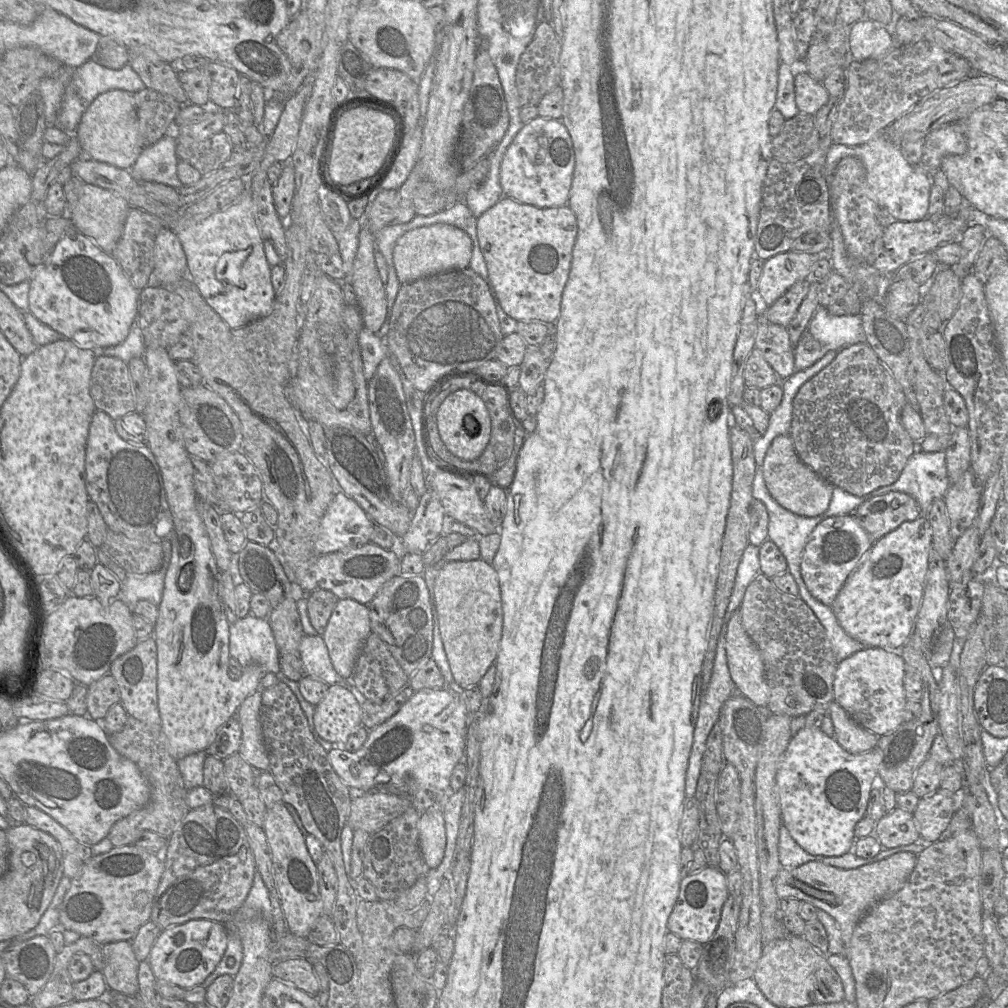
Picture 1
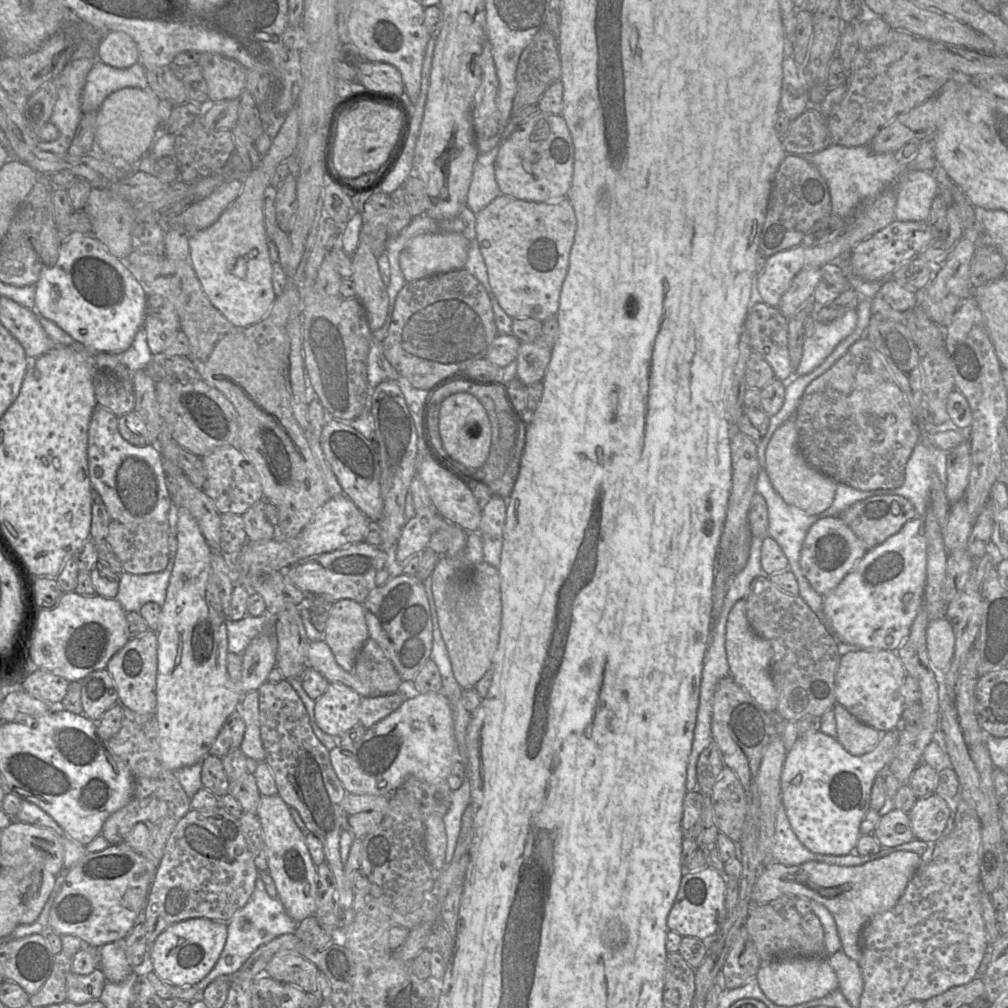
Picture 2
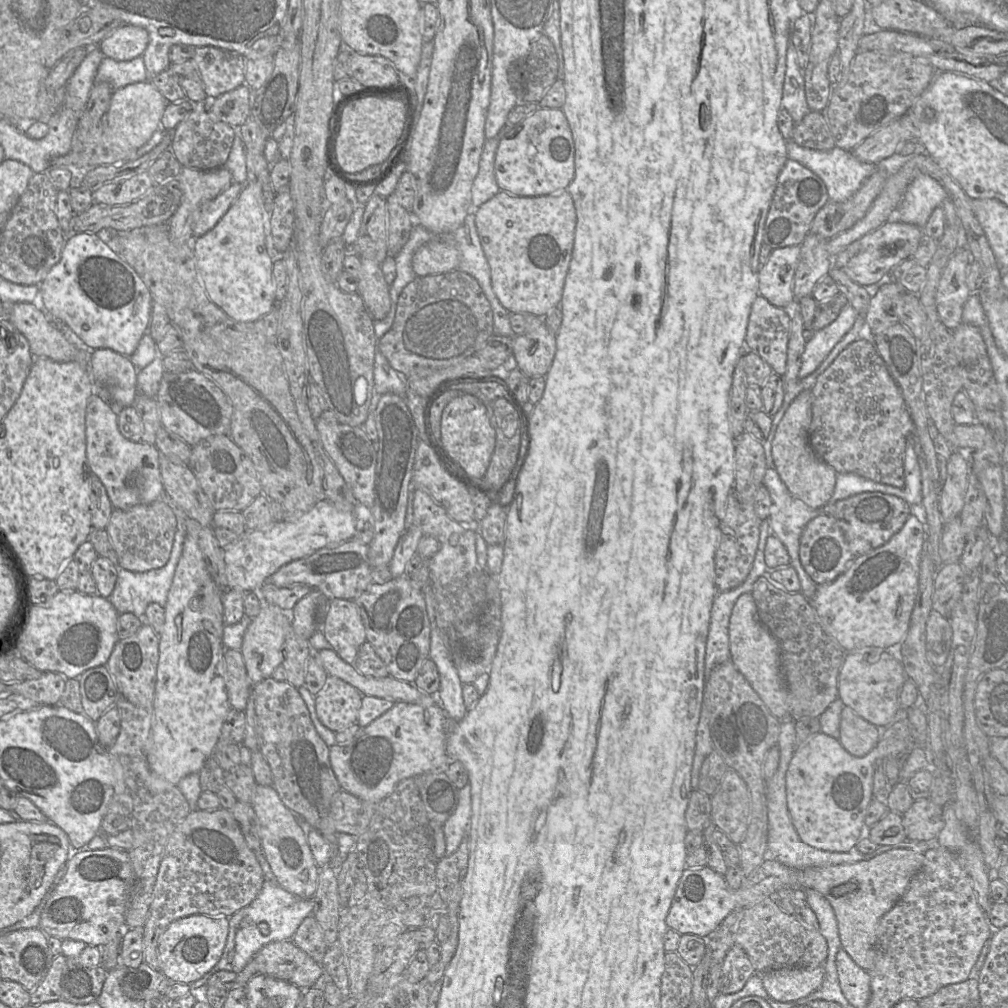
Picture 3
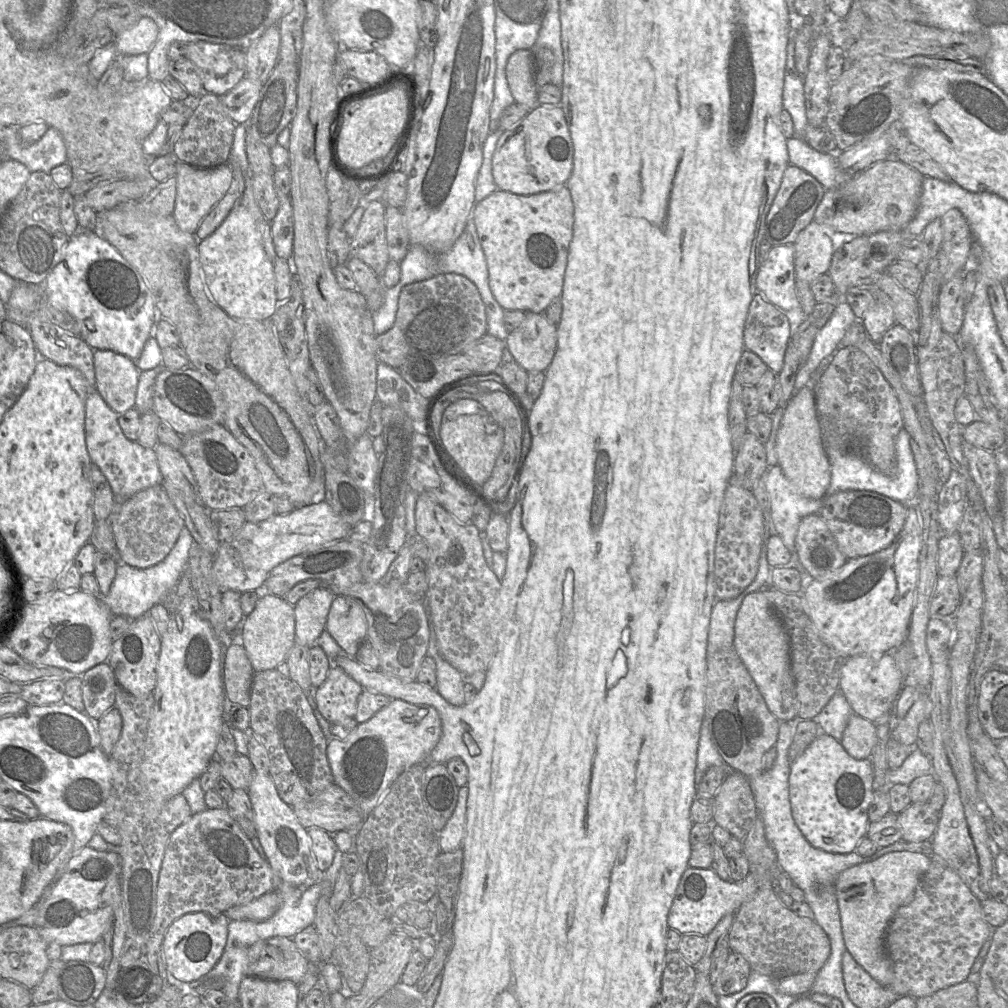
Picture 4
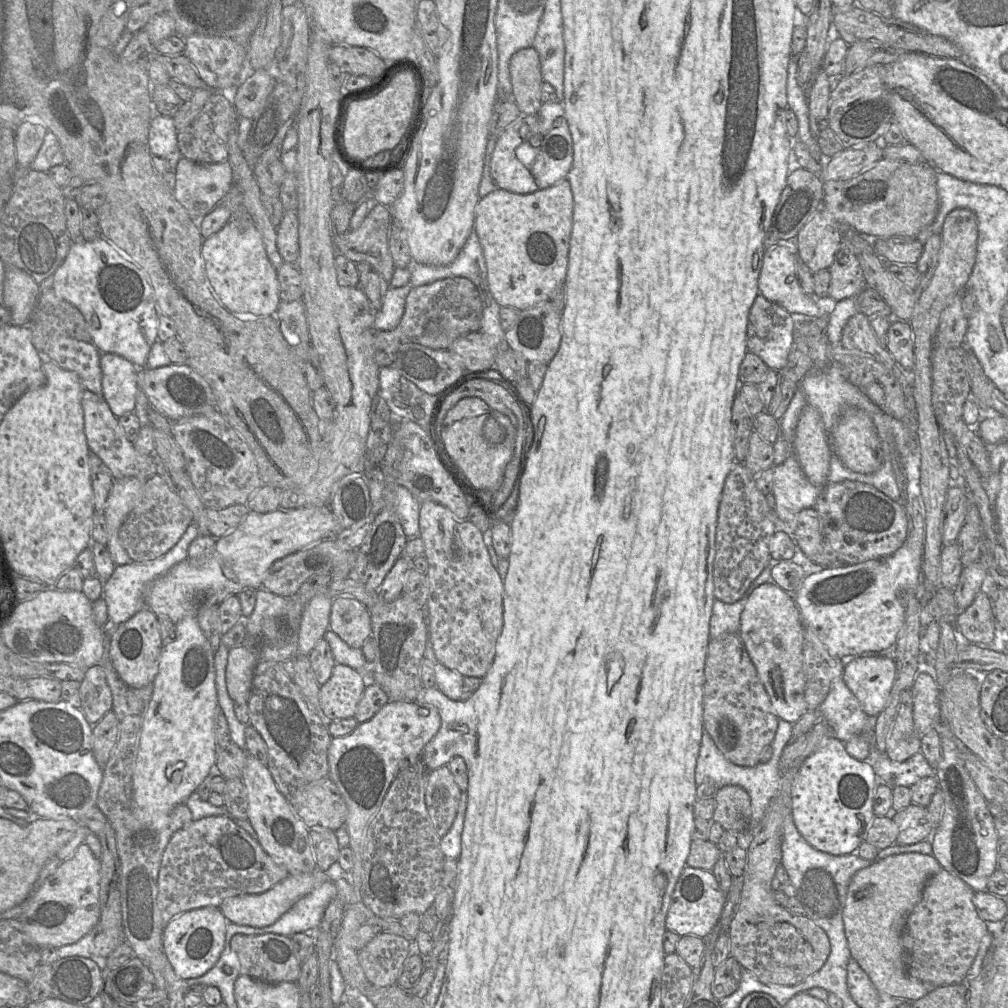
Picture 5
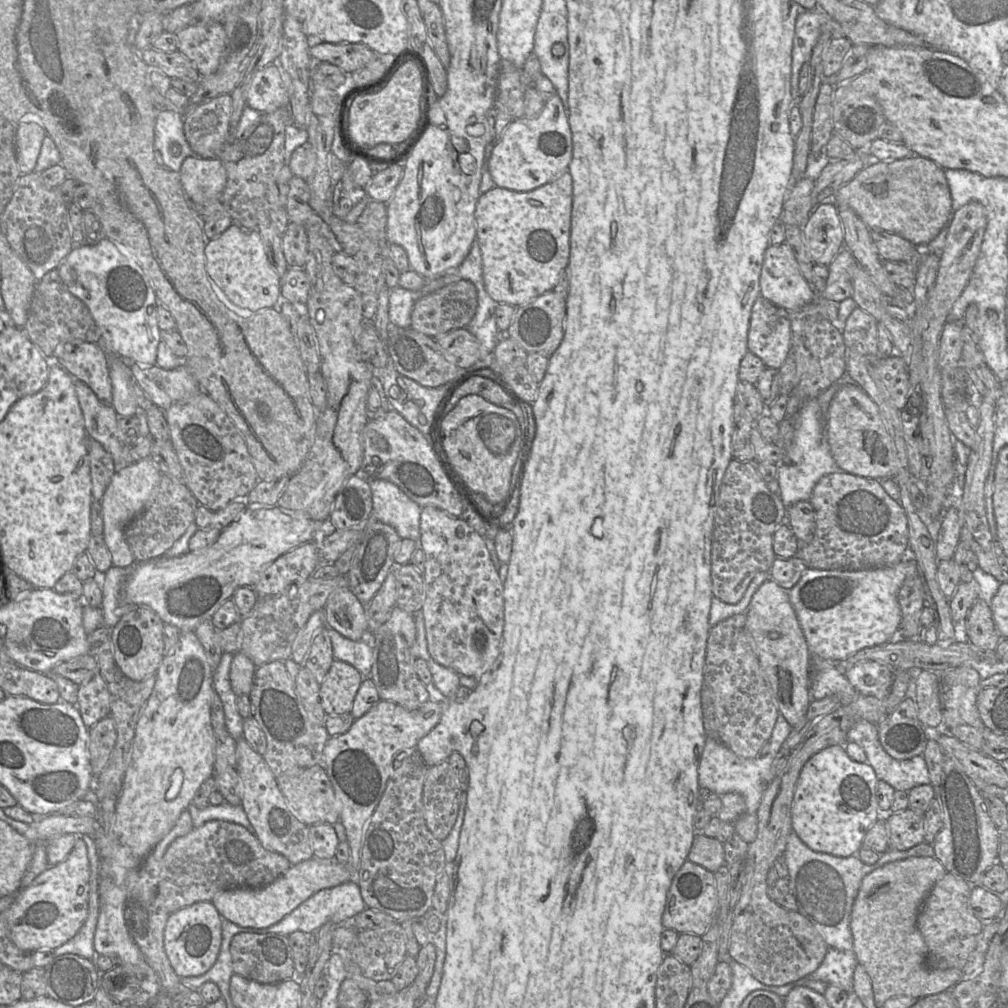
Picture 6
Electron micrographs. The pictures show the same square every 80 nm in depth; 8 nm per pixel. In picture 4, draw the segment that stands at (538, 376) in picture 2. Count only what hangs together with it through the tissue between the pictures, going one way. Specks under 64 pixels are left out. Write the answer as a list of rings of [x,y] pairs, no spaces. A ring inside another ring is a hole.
[[[525,312],[519,327],[505,339],[505,347],[527,372],[545,372],[551,364],[557,348],[557,325],[548,321],[544,313]]]

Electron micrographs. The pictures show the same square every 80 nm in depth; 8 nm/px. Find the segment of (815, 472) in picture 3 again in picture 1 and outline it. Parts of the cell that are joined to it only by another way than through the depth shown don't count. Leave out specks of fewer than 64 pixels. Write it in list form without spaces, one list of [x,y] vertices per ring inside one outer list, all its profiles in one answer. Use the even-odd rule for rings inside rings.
[[[789,434],[773,439],[764,458],[762,472],[769,494],[786,510],[804,517],[816,517],[827,510],[835,486],[820,478],[800,460]]]

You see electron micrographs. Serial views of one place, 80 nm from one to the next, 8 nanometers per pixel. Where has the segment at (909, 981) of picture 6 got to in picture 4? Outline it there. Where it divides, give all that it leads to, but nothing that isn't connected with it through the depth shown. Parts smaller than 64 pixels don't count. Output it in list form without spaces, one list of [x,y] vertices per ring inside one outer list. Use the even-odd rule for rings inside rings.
[[[889,852],[872,861],[847,868],[836,879],[835,889],[846,950],[883,987],[890,987],[895,980],[893,966],[884,946],[887,927],[896,911],[913,899],[917,884],[930,862],[930,856],[922,853]]]

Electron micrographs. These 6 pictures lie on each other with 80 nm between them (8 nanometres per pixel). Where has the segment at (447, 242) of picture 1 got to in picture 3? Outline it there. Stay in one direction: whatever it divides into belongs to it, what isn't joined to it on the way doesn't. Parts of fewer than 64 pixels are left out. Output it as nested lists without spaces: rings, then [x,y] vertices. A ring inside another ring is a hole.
[[[429,241],[414,253],[412,267],[417,277],[425,277],[458,270],[459,262],[460,252],[455,246]]]

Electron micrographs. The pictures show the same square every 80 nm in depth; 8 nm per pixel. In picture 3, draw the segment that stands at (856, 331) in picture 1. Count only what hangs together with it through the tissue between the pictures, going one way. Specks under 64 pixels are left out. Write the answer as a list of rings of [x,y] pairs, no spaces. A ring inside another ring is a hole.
[[[847,304],[832,323],[808,336],[798,373],[799,379],[816,370],[835,345],[851,330],[857,316],[857,311]]]

